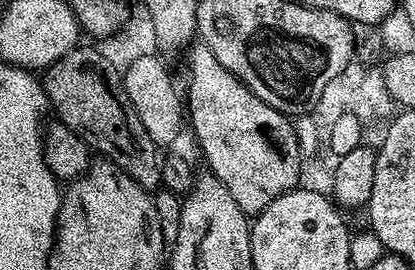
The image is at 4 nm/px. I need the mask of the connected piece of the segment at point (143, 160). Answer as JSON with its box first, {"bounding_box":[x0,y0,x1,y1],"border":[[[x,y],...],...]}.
{"bounding_box":[42,46,162,192],"border":[[[77,46],[58,62],[43,69],[42,83],[48,96],[55,119],[65,124],[78,138],[82,138],[91,151],[111,160],[124,173],[130,174],[140,186],[149,192],[159,189],[162,184],[160,154],[150,134],[142,127],[130,98],[126,98],[121,73],[99,53],[96,46]]]}

